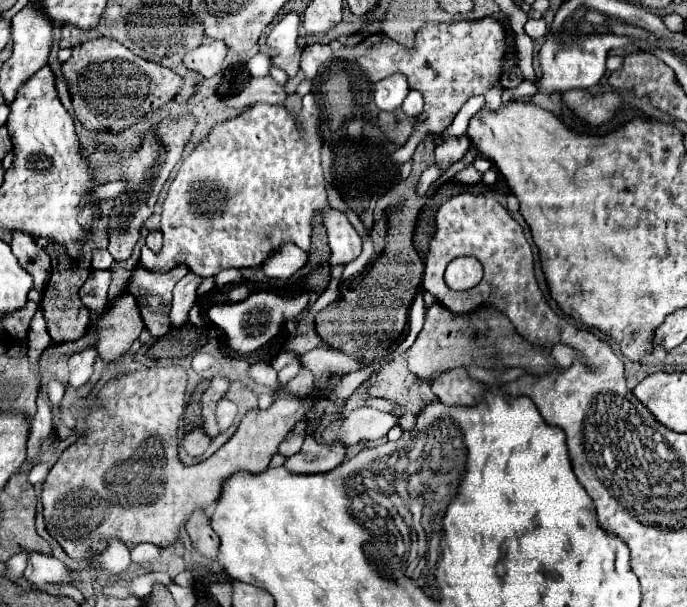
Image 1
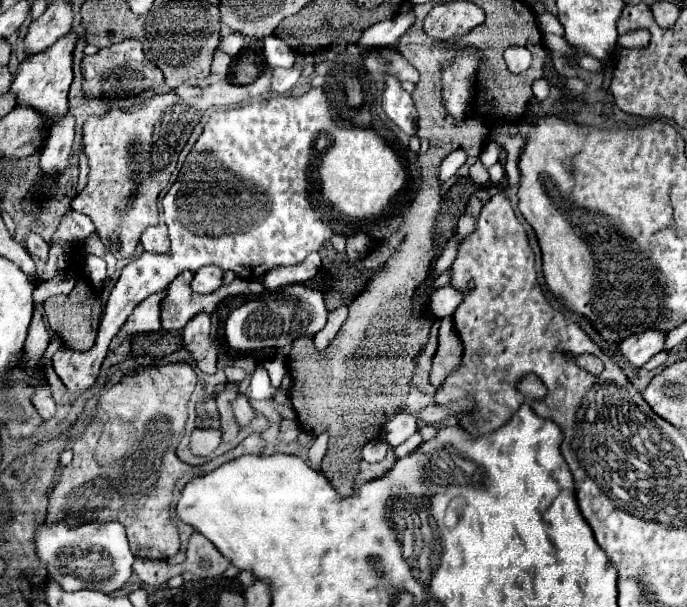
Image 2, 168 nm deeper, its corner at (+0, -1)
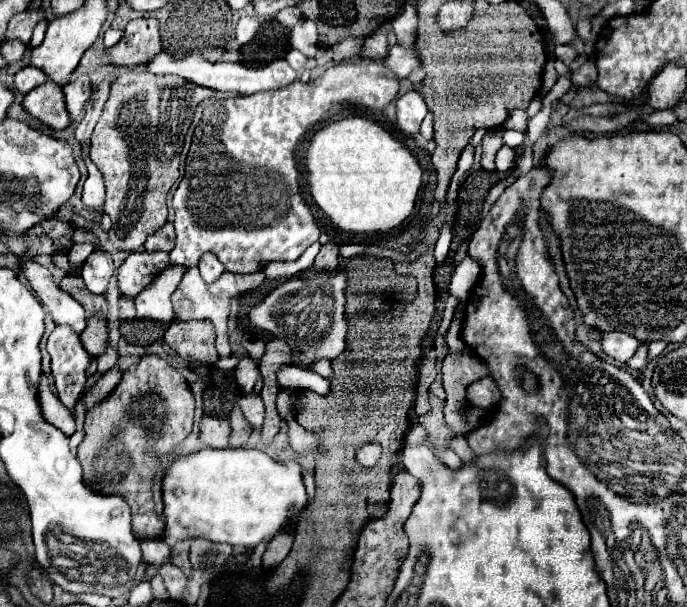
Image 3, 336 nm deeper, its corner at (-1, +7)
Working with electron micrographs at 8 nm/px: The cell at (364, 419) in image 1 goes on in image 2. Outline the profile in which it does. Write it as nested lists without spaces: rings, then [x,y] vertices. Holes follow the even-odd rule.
[[[400,412],[396,414],[394,418],[390,418],[384,428],[382,428],[382,436],[384,440],[390,444],[390,448],[396,448],[400,446],[402,442],[406,442],[416,430],[418,430],[418,420],[408,414],[408,412]]]

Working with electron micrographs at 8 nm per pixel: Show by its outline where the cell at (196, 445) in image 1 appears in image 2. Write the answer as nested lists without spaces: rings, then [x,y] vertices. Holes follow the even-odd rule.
[[[206,428],[194,430],[190,438],[190,446],[196,456],[208,456],[220,446],[220,442],[222,442],[220,430],[206,430]]]

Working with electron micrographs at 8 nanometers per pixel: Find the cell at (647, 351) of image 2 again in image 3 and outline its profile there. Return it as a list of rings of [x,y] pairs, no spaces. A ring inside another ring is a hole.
[[[607,332],[603,334],[603,350],[617,362],[625,364],[639,348],[639,340],[627,332]]]

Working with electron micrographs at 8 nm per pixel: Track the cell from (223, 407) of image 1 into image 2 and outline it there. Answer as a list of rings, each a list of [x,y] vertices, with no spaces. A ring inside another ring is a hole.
[[[238,394],[238,398],[232,402],[232,410],[234,410],[234,416],[236,416],[240,426],[250,424],[254,420],[254,416],[256,416],[256,412],[250,406],[250,402],[242,394]]]

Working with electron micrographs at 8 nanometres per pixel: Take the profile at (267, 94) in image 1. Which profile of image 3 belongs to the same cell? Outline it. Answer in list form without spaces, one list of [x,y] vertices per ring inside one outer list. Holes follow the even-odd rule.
[[[145,68],[117,70],[117,72],[119,72],[117,80],[111,84],[109,98],[105,102],[103,114],[91,138],[91,160],[103,174],[105,182],[105,200],[101,212],[105,212],[113,222],[109,230],[109,242],[117,250],[133,252],[139,246],[143,246],[149,234],[153,234],[167,222],[165,196],[179,178],[179,154],[183,150],[185,136],[189,132],[189,100],[193,102],[209,100],[215,98],[215,92],[211,88],[201,88],[185,80],[177,80],[173,84],[173,76],[155,76]]]

